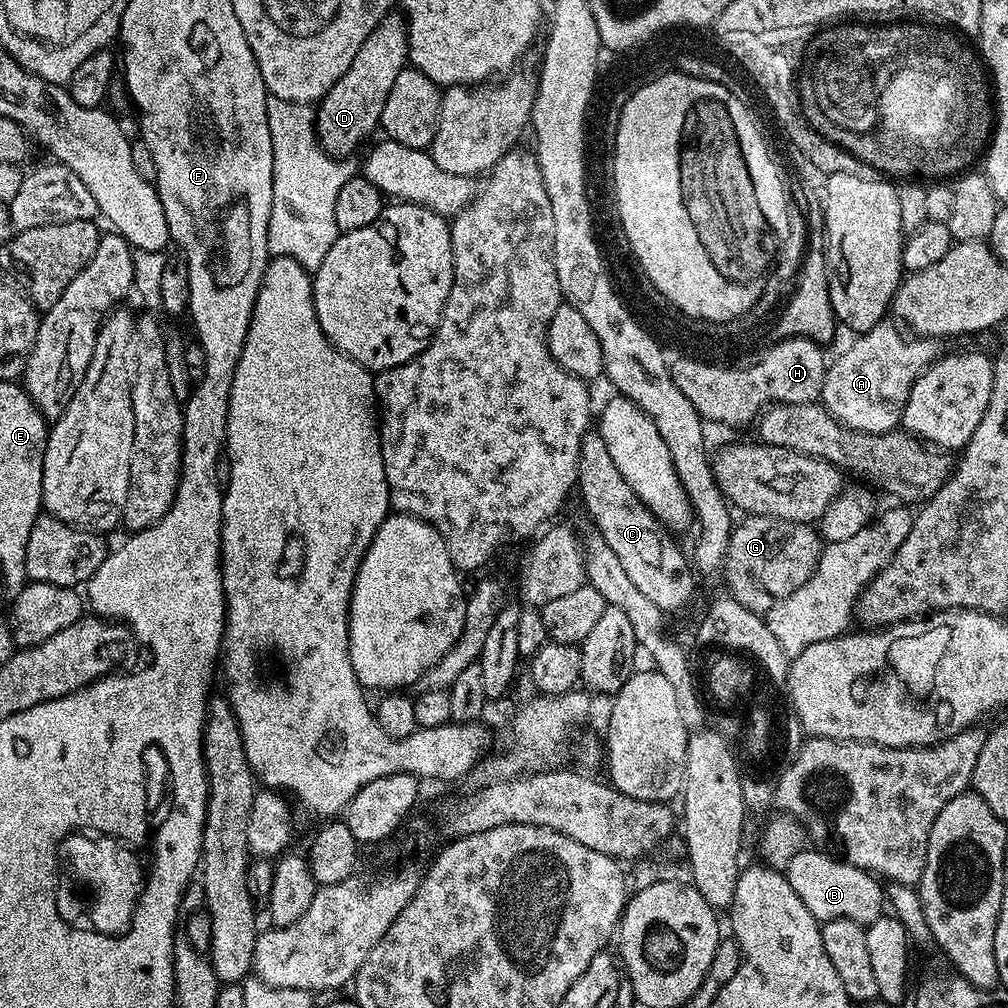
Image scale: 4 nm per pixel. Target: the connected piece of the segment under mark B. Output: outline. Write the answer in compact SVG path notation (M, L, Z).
M805 850L794 854L786 869L790 886L794 886L794 894L798 894L802 902L806 902L806 910L810 910L810 914L814 914L814 918L821 922L850 918L850 922L865 926L873 924L886 908L886 892L881 881L871 872L856 868L835 855L827 856L824 853L827 851L816 851L820 852Z

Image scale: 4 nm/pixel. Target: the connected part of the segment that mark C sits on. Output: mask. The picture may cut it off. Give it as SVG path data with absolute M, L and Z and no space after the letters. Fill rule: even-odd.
M588 431L582 438L582 450L576 475L578 493L584 499L584 508L593 520L595 531L614 550L618 562L622 562L622 570L630 577L630 582L654 602L666 614L672 614L684 608L692 600L696 592L696 580L693 565L689 557L671 540L663 524L656 515L634 494L630 482L622 478L622 470L614 466L614 458L610 458L610 450L603 436L595 431Z

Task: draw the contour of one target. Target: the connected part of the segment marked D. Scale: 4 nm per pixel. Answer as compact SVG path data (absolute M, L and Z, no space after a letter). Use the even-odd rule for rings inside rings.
M389 11L379 20L367 40L362 42L350 70L346 70L319 101L315 113L316 137L317 143L327 154L341 158L354 151L374 130L377 131L386 97L408 61L407 20L401 13Z

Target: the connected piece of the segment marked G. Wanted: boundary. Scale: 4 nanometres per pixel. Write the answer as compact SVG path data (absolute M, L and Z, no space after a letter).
M751 514L743 517L744 521L737 523L733 527L730 538L728 539L728 549L724 555L724 567L722 577L727 595L733 600L742 602L746 610L767 613L776 601L794 594L802 582L806 582L814 574L814 570L820 561L822 551L822 537L812 524L799 524L786 518L777 516L754 516Z

